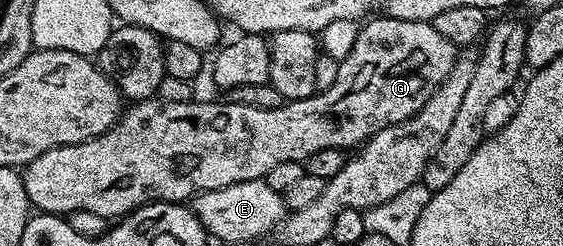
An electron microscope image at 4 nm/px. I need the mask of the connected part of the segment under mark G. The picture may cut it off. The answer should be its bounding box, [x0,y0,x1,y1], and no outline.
[24,17,459,220]

